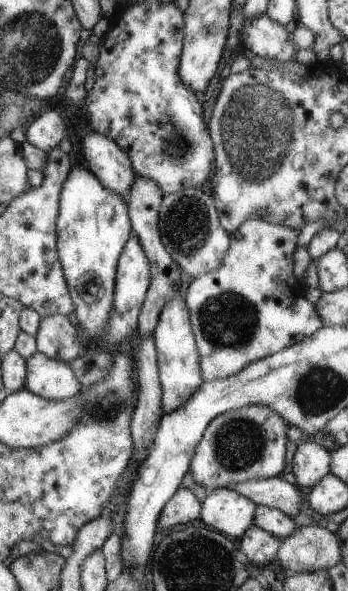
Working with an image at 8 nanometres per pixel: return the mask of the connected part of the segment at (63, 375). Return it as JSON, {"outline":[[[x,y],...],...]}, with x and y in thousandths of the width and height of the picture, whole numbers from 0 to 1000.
{"outline":[[[106,594],[75,607],[75,621],[75,658],[126,675],[187,677],[241,658],[201,613],[158,609]]]}

